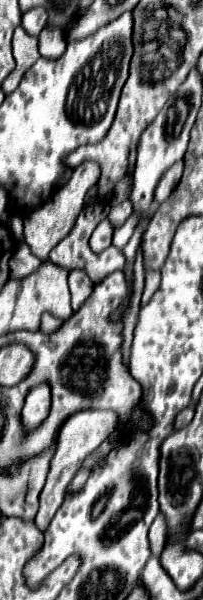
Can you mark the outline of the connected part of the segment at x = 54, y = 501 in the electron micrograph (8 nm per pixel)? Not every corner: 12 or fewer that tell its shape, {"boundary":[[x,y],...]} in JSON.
{"boundary":[[79,411],[59,433],[39,495],[47,529],[83,457],[117,429],[115,411]]}

